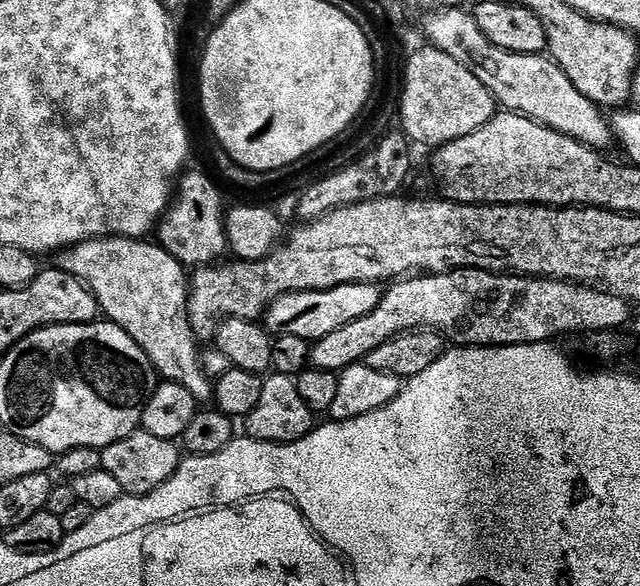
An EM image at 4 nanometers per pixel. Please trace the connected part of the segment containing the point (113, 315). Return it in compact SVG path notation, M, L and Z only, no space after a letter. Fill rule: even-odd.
M107 236L102 260L86 260L76 275L98 300L101 315L129 334L144 350L147 361L162 375L163 381L179 384L199 402L209 401L212 381L206 377L200 361L199 341L190 329L186 310L188 272L184 265L157 242L128 240Z

